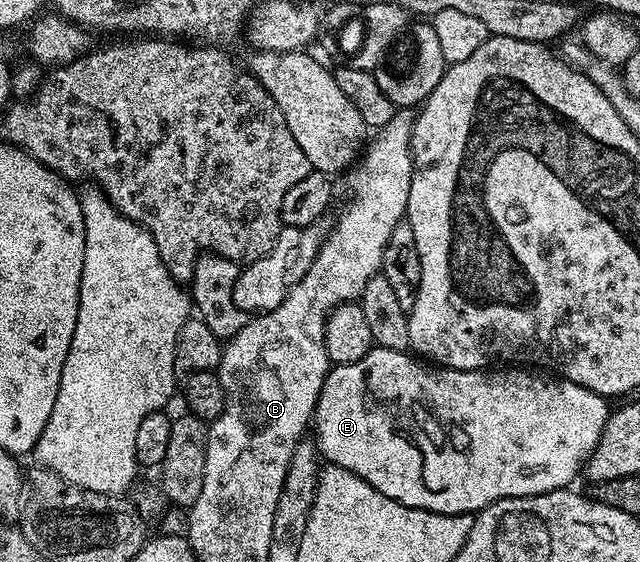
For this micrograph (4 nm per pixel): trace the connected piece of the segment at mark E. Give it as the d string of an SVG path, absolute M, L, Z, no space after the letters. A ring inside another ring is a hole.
M372 346L367 356L361 357L361 361L357 361L354 365L335 365L330 368L313 416L313 431L315 427L313 442L318 447L320 456L328 464L355 471L357 477L369 481L369 485L373 485L373 489L385 493L393 501L404 503L406 507L420 507L423 511L436 511L442 515L471 515L485 510L498 499L562 491L574 484L571 482L574 481L574 475L578 471L580 474L584 470L591 450L595 448L601 437L605 422L604 400L596 397L592 391L586 391L581 385L566 381L546 383L539 376L542 374L539 373L531 373L535 375L496 375L494 372L496 370L493 369L484 370L482 373L460 373L454 371L452 367L438 365L430 367L426 362L420 362L418 358L406 359L407 357L409 357L407 351L385 351L377 346Z

